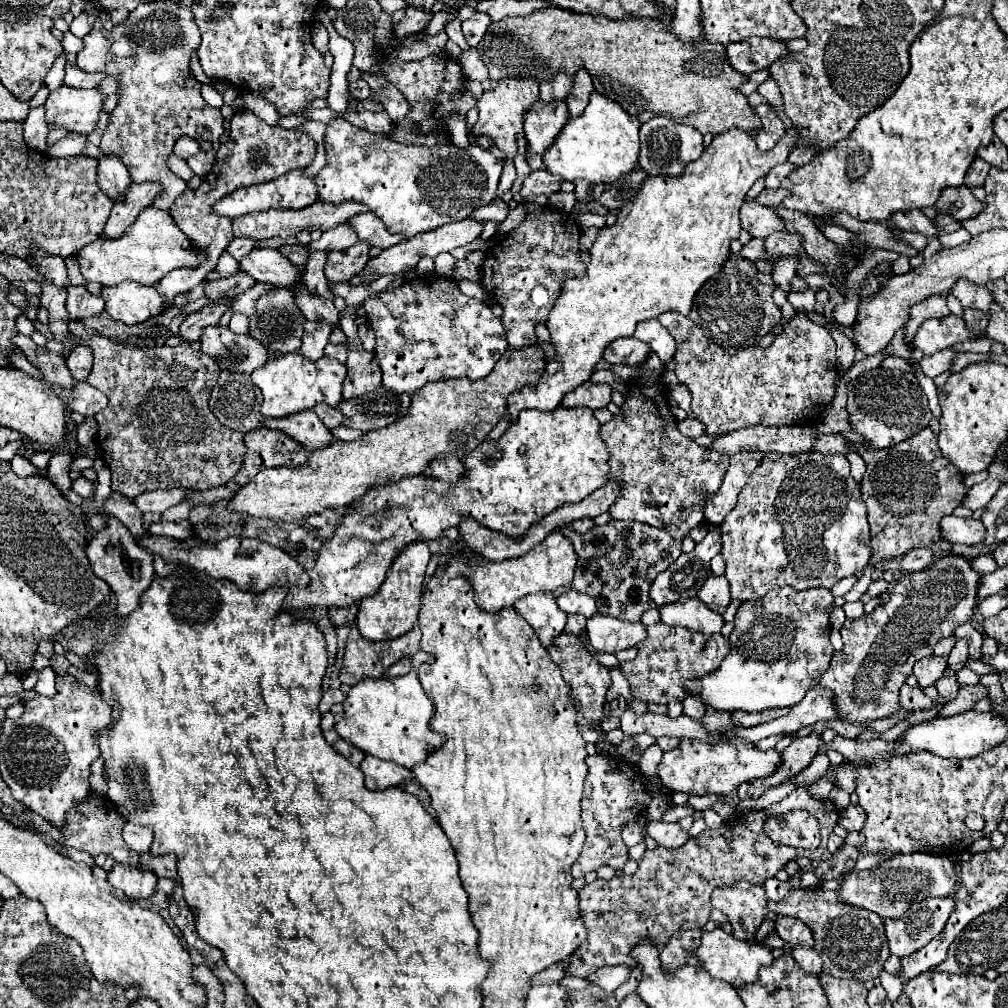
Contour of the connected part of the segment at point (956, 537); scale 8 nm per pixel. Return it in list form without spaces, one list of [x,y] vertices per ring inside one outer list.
[[[943,516],[941,518],[941,536],[951,544],[981,544],[985,538],[985,526],[977,518],[959,518]]]

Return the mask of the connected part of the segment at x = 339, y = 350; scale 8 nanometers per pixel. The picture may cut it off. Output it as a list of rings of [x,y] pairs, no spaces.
[[[327,344],[325,354],[331,358],[337,358],[341,364],[345,364],[347,356],[349,356],[349,348],[345,344]]]

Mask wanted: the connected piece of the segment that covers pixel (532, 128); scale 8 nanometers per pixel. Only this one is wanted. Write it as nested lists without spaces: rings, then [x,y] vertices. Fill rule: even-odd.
[[[537,100],[533,108],[525,112],[525,120],[523,120],[523,130],[529,142],[527,152],[543,154],[553,144],[553,140],[565,126],[567,118],[569,118],[569,112],[567,112],[565,100],[553,100],[549,104]]]

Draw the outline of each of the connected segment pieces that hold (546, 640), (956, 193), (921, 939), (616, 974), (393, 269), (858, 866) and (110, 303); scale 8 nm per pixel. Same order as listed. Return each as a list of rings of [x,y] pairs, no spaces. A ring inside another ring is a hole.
[[[547,592],[529,594],[517,600],[515,612],[527,620],[545,648],[549,648],[551,640],[563,632],[567,622],[567,614],[557,608],[555,596]]]
[[[959,186],[959,188],[945,188],[935,208],[963,222],[967,218],[977,216],[981,210],[985,210],[985,202],[977,200],[967,186]]]
[[[927,898],[919,904],[912,904],[899,920],[885,920],[885,934],[889,940],[891,954],[897,958],[907,958],[927,946],[947,924],[949,914],[955,908],[955,900],[947,898]]]
[[[605,966],[605,968],[599,968],[595,974],[591,974],[587,980],[591,984],[597,984],[601,990],[605,992],[613,992],[613,988],[621,986],[625,980],[629,978],[629,966]]]
[[[467,218],[467,220],[461,220],[461,222],[445,224],[445,226],[437,228],[437,230],[423,232],[421,236],[413,236],[413,238],[409,238],[407,242],[401,242],[401,244],[397,244],[397,246],[391,246],[391,248],[383,250],[377,258],[371,258],[369,264],[365,266],[365,274],[373,274],[373,272],[379,274],[379,276],[383,276],[383,274],[403,274],[405,270],[415,268],[417,262],[419,262],[419,258],[423,258],[423,256],[435,258],[435,256],[441,254],[441,252],[451,252],[451,250],[455,250],[455,248],[459,248],[459,246],[465,246],[465,244],[473,242],[475,238],[479,238],[483,224],[485,224],[483,220]]]
[[[859,854],[859,858],[857,858],[857,862],[855,862],[855,868],[853,868],[853,870],[861,872],[861,870],[877,868],[885,858],[887,858],[887,856],[883,856],[883,854],[877,854],[877,856],[865,856],[865,854]]]
[[[133,282],[103,286],[101,296],[105,300],[105,312],[113,320],[119,320],[127,326],[141,324],[149,318],[157,318],[169,306],[169,300],[165,300],[165,296],[161,296],[155,286]]]

